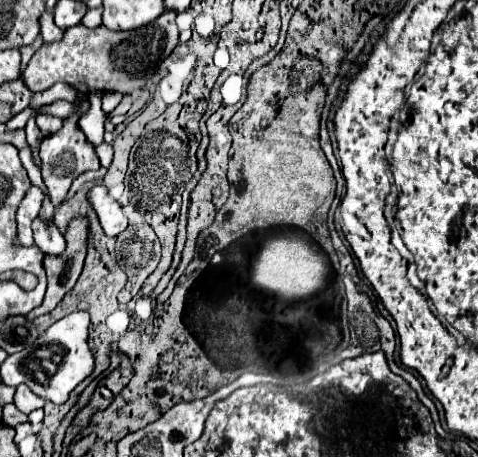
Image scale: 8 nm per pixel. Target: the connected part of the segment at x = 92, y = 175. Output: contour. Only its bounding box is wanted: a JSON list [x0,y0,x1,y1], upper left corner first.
[62,166,107,203]

